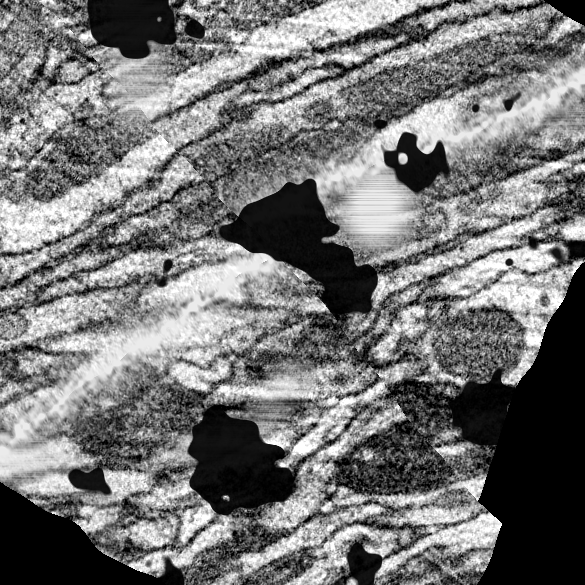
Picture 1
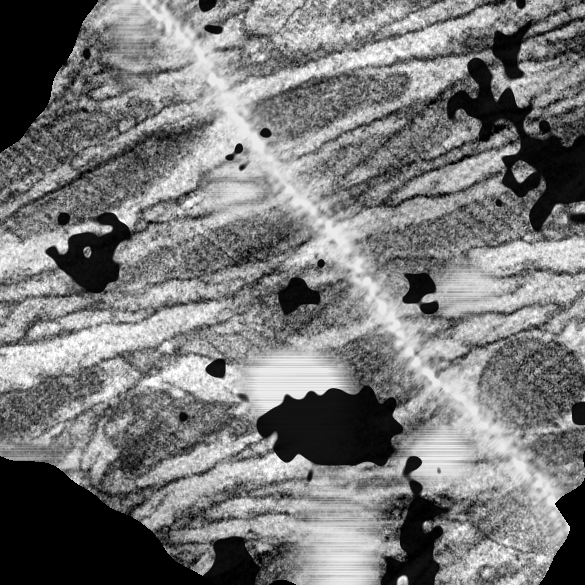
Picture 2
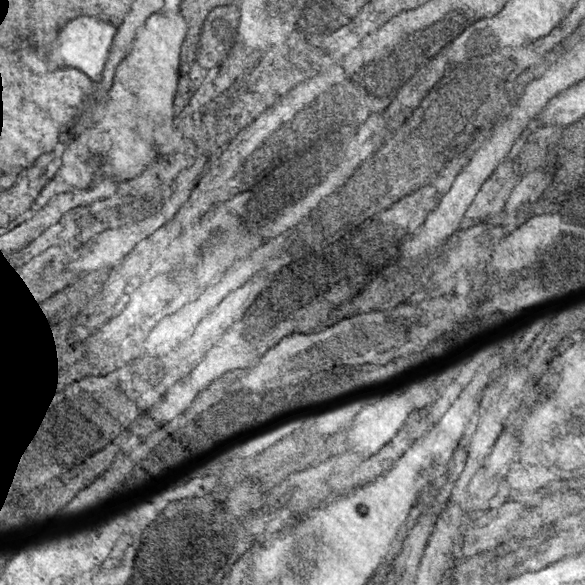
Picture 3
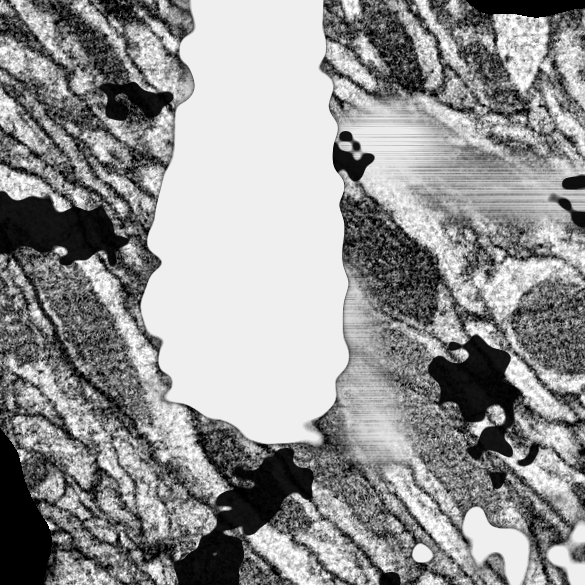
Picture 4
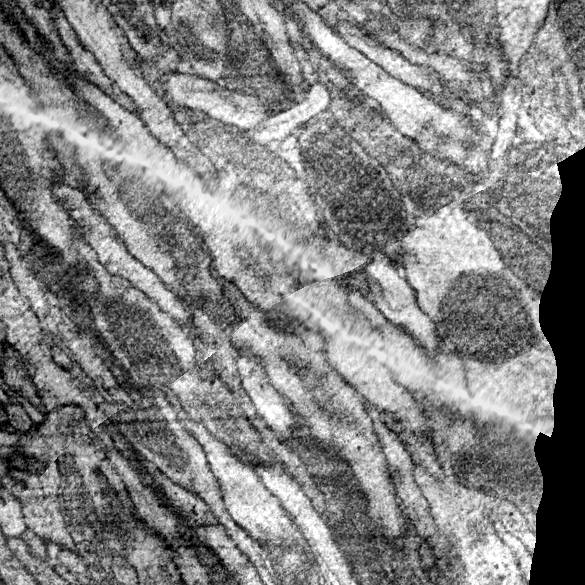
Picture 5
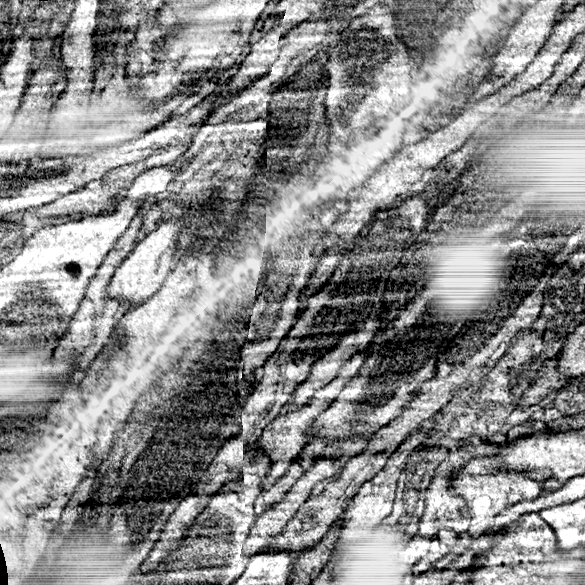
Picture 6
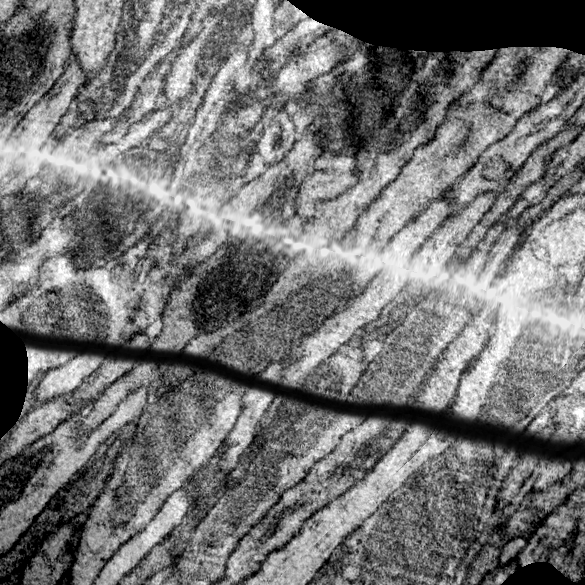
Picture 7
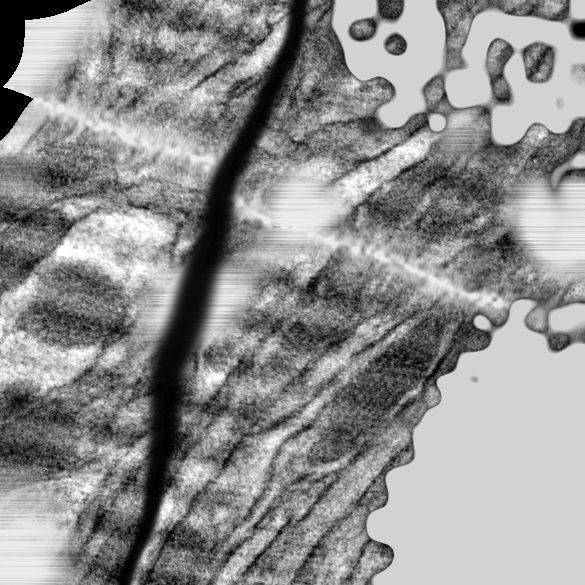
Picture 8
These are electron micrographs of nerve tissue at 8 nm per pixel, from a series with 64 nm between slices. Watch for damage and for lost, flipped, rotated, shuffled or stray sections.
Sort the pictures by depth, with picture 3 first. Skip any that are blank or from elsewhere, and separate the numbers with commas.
3, 6, 8, 5, 2, 4, 7, 1

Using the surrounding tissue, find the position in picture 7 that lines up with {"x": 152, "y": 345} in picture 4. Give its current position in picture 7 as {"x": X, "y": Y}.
{"x": 473, "y": 374}

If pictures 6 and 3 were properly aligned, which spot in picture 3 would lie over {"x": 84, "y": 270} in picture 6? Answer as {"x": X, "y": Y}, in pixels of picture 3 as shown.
{"x": 360, "y": 498}

